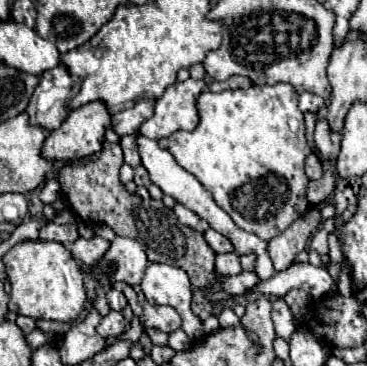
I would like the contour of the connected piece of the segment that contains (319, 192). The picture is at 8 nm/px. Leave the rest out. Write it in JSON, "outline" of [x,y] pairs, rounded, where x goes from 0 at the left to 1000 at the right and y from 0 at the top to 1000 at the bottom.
{"outline":[[[896,440],[880,451],[880,484],[864,489],[864,495],[842,495],[842,516],[837,516],[837,544],[847,560],[902,538],[907,516],[913,516],[913,495],[918,484],[907,478],[913,473],[913,445]]]}

